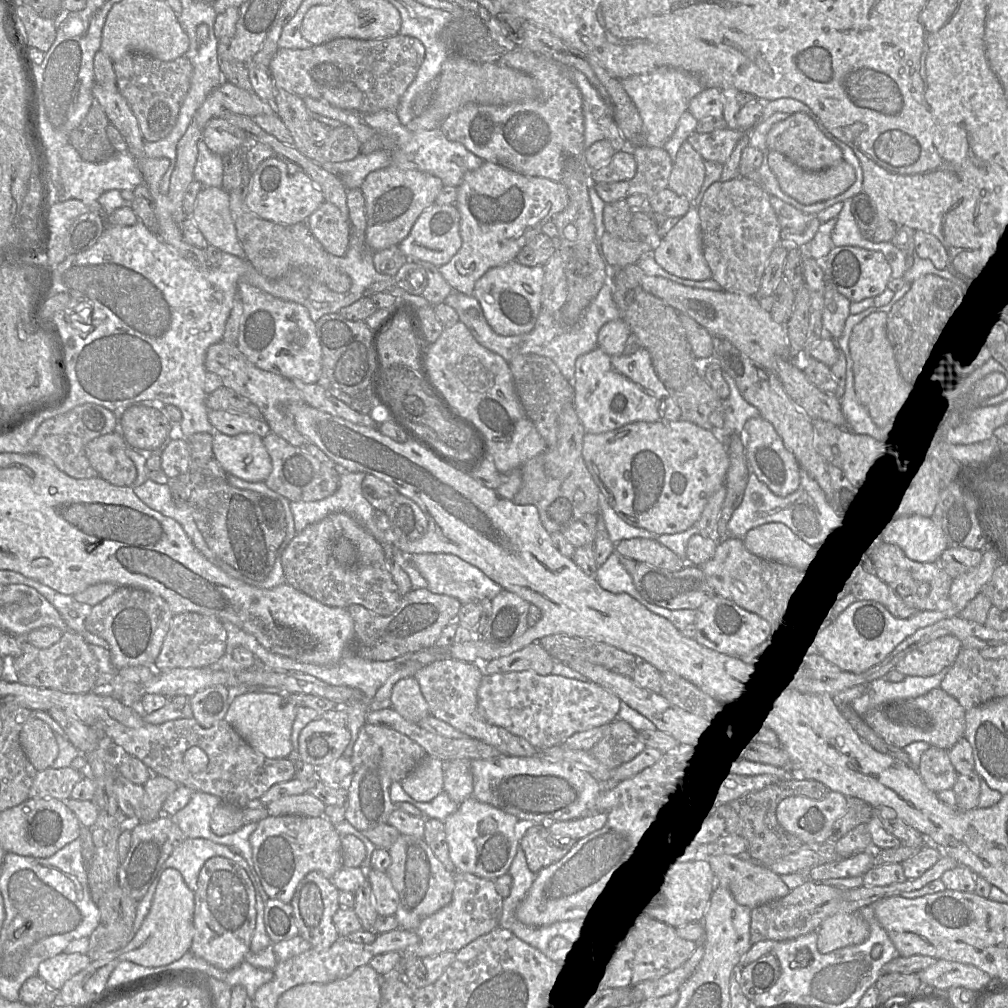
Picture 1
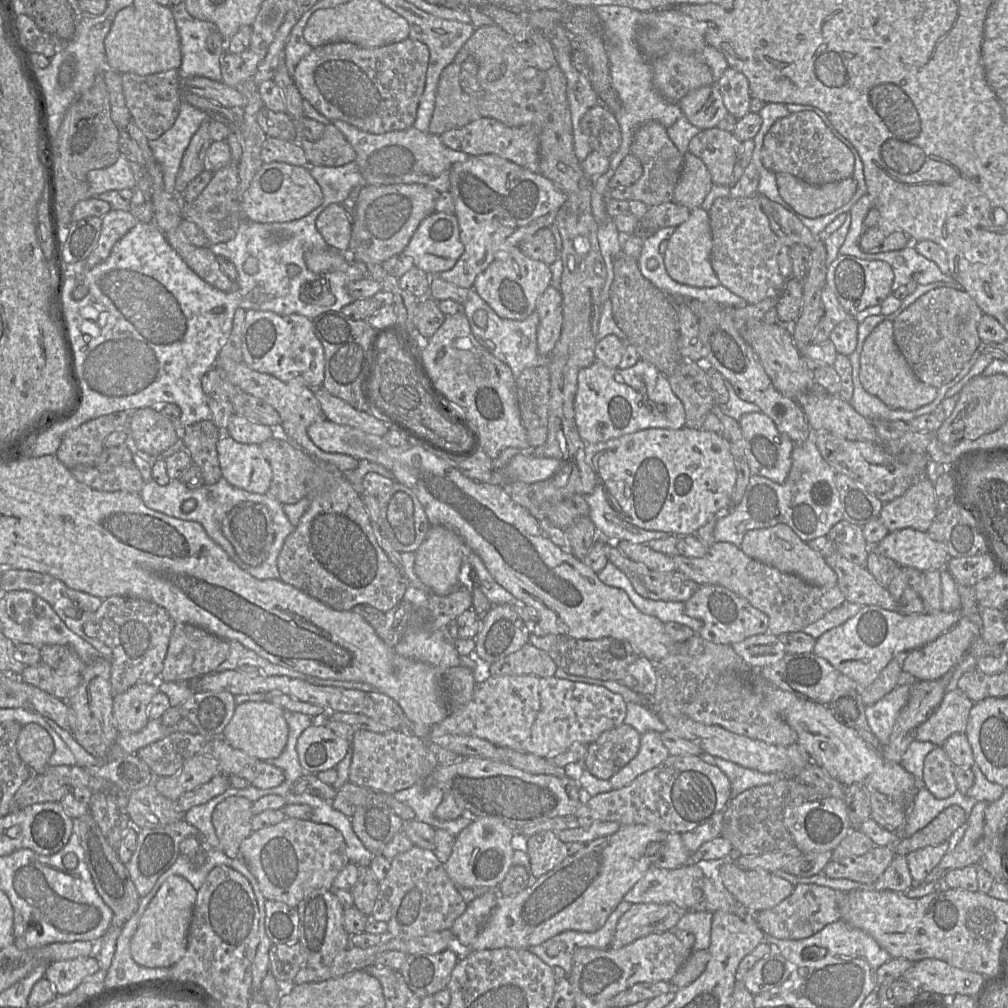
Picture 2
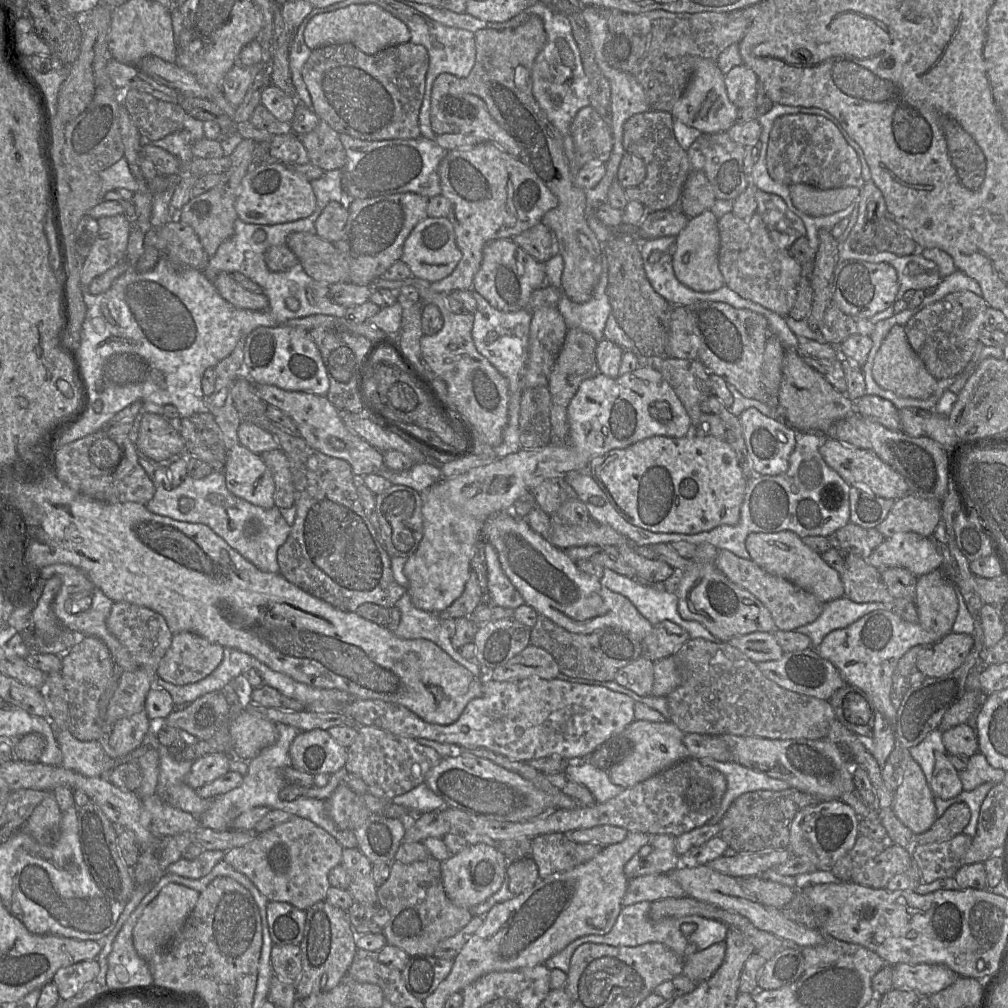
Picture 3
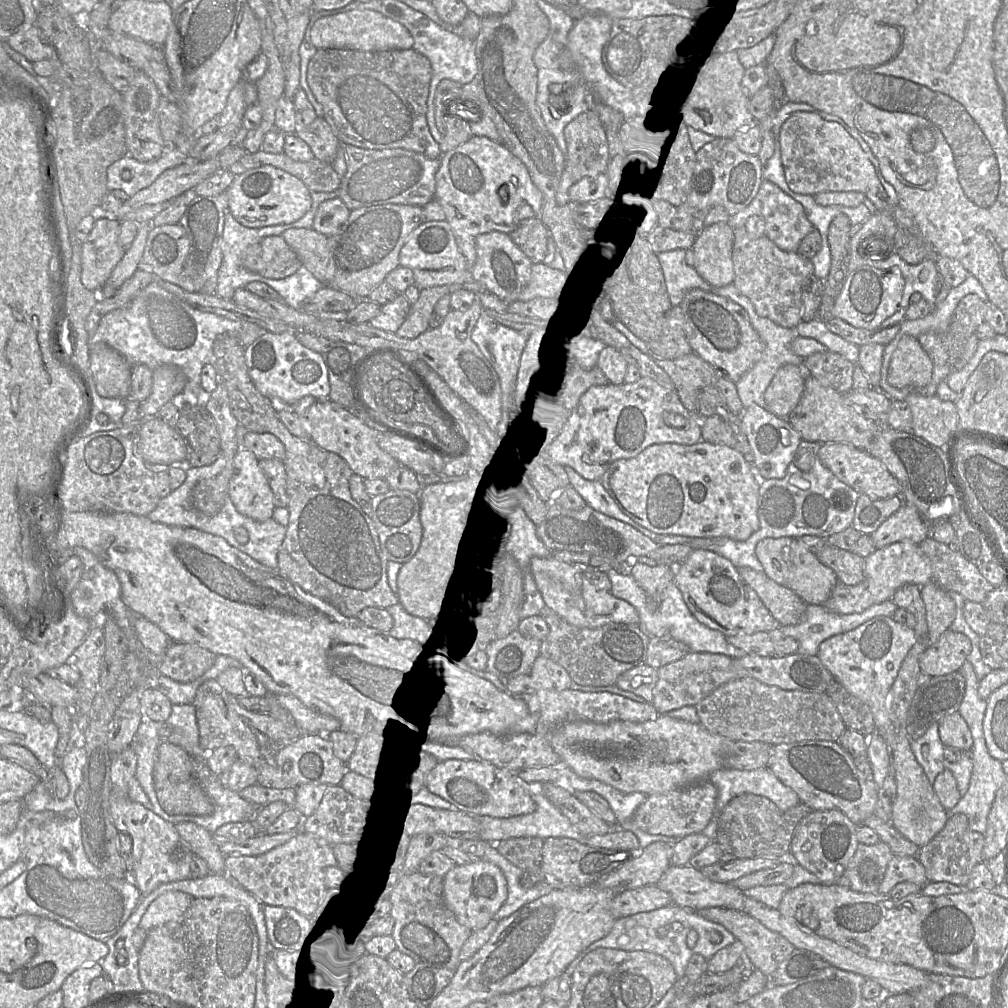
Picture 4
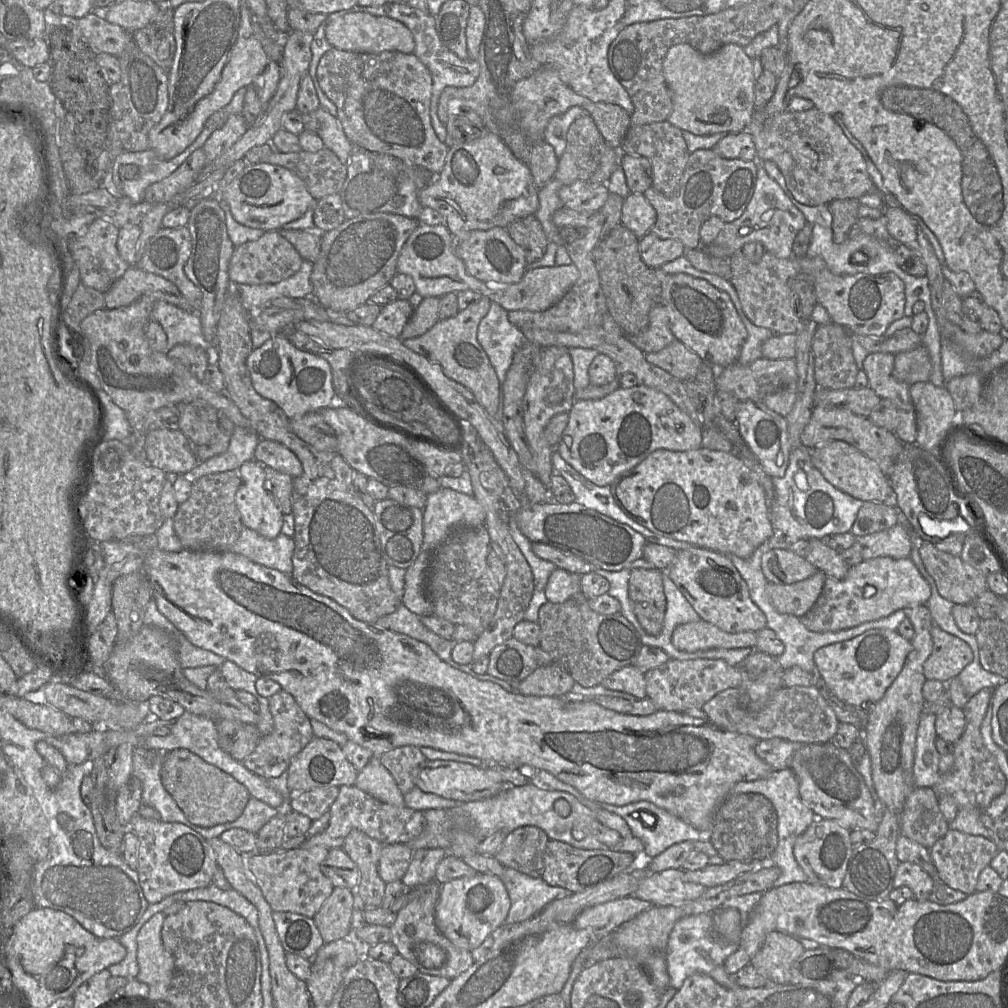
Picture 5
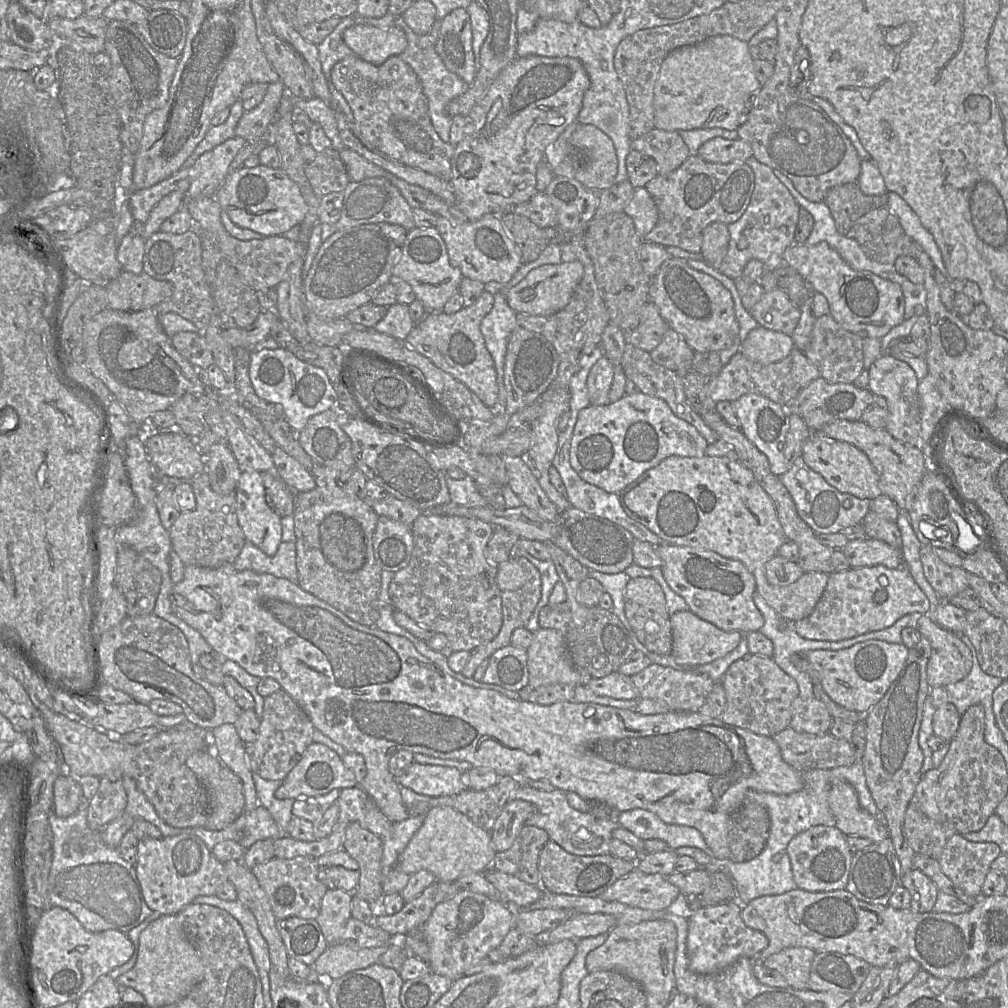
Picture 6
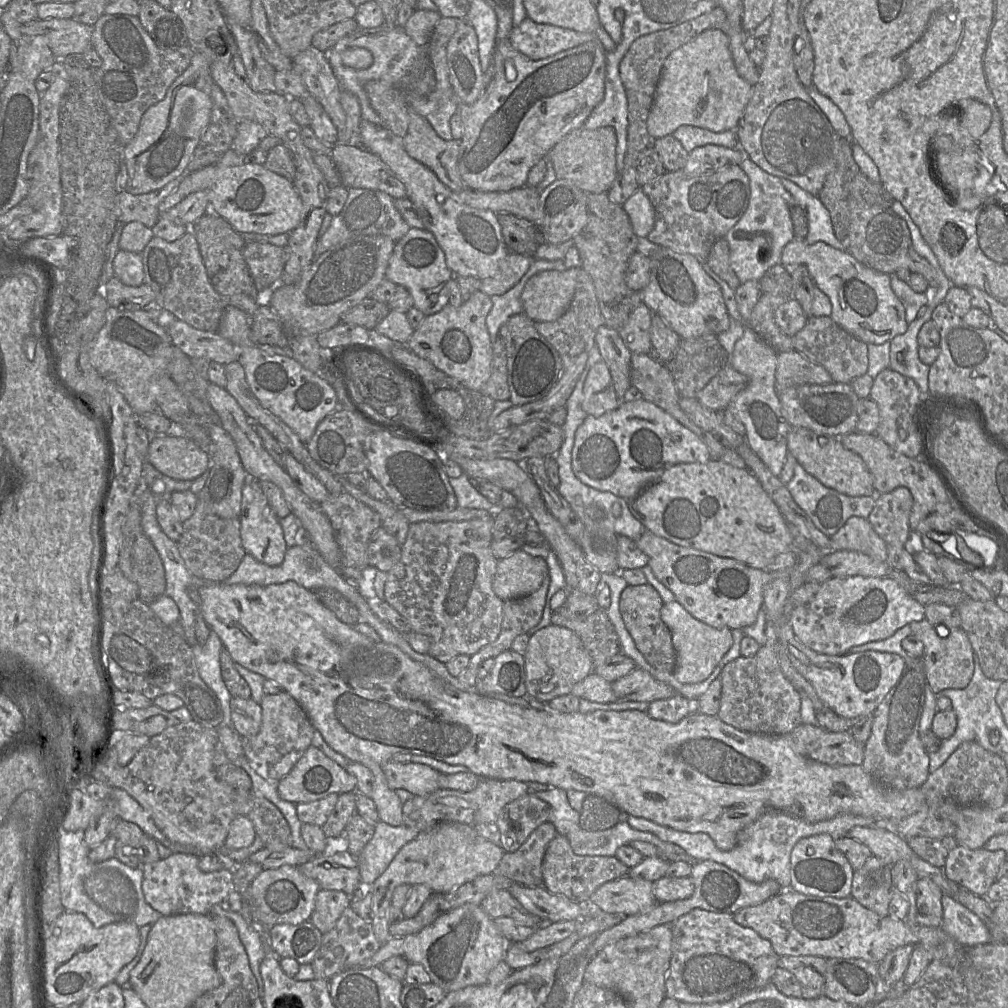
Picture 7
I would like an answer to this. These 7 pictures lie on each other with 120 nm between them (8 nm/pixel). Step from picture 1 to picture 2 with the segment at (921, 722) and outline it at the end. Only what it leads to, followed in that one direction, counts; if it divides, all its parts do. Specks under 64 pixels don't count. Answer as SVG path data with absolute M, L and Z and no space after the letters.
M960 689L947 692L935 712L916 730L915 740L932 742L942 747L944 742L954 733L965 733L970 710L974 702Z

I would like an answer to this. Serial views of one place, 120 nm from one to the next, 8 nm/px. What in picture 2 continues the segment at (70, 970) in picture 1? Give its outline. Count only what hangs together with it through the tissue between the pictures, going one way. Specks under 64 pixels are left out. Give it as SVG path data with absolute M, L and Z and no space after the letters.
M91 955L53 962L47 966L44 977L53 985L56 994L67 995L99 969L97 958Z

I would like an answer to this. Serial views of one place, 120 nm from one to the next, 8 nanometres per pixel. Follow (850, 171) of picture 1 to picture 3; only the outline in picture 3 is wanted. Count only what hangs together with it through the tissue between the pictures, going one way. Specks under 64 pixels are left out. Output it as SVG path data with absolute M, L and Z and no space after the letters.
M801 183L790 185L789 191L794 206L813 217L827 216L846 209L856 203L860 195L860 189L856 187L818 189Z

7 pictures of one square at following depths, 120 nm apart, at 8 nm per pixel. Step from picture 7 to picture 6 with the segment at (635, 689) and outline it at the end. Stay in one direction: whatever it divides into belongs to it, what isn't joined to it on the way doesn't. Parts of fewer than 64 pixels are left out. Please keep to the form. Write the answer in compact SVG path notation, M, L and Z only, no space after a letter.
M651 664L631 678L640 699L664 702L671 712L698 712L715 685L711 678L694 669L677 670L658 664Z

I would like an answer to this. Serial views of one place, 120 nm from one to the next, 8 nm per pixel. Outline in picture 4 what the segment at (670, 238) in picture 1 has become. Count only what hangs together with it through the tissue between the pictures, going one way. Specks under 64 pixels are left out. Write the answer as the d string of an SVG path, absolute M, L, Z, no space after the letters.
M726 222L703 226L693 234L692 267L714 287L733 283L733 230Z

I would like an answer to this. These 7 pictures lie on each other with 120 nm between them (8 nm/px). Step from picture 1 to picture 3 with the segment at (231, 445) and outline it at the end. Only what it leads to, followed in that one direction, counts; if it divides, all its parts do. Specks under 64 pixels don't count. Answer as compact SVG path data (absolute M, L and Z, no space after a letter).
M237 444L227 451L223 473L233 495L264 509L275 506L273 476L261 455Z

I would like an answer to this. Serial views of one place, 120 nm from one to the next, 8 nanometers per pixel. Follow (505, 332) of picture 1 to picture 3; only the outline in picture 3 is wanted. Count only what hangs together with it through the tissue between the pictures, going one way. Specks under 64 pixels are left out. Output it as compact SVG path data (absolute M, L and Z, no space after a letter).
M511 238L495 239L485 245L480 269L474 277L473 288L492 307L504 312L525 309L531 293L544 285L548 285L545 264L533 258Z

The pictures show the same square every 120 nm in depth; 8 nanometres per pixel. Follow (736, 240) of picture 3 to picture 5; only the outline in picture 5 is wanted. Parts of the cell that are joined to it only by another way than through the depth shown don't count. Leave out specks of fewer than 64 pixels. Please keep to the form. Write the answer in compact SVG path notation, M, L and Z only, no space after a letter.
M742 251L730 258L731 284L735 288L746 316L757 326L768 328L777 335L797 334L802 321L794 309L789 280L801 270L795 258L777 258L766 252L757 263L749 261Z

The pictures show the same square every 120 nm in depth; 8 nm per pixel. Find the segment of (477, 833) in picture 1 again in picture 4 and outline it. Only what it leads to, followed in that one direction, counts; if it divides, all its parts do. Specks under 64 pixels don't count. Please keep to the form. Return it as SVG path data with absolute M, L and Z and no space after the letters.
M482 858L470 864L455 865L443 877L443 898L447 908L454 913L458 923L472 932L487 926L504 904L507 895L507 881L502 871Z

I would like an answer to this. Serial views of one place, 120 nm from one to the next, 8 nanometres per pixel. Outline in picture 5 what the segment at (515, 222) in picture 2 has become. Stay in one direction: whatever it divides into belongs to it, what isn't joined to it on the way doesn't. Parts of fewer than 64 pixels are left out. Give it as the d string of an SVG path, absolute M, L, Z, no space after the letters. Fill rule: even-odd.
M488 131L472 141L449 148L442 171L432 182L419 189L418 199L423 207L430 207L444 217L443 224L454 237L496 226L506 228L516 219L534 215L539 206L538 189L529 167L512 153L499 136ZM423 298L403 328L400 339L416 338L429 331L439 320L438 310L441 298Z

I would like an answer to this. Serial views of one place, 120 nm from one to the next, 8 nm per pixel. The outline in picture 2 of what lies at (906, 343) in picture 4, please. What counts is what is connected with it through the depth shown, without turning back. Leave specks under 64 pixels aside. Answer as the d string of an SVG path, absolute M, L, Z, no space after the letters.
M893 321L880 322L866 338L860 354L860 382L866 392L877 396L887 406L907 411L931 403L938 389L924 384L914 374L894 340Z

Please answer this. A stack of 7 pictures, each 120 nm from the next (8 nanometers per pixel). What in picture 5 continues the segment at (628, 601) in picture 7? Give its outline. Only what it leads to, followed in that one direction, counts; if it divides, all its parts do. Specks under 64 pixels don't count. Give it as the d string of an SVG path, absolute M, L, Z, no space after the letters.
M635 568L630 571L629 599L639 623L649 635L662 631L666 611L662 571Z

